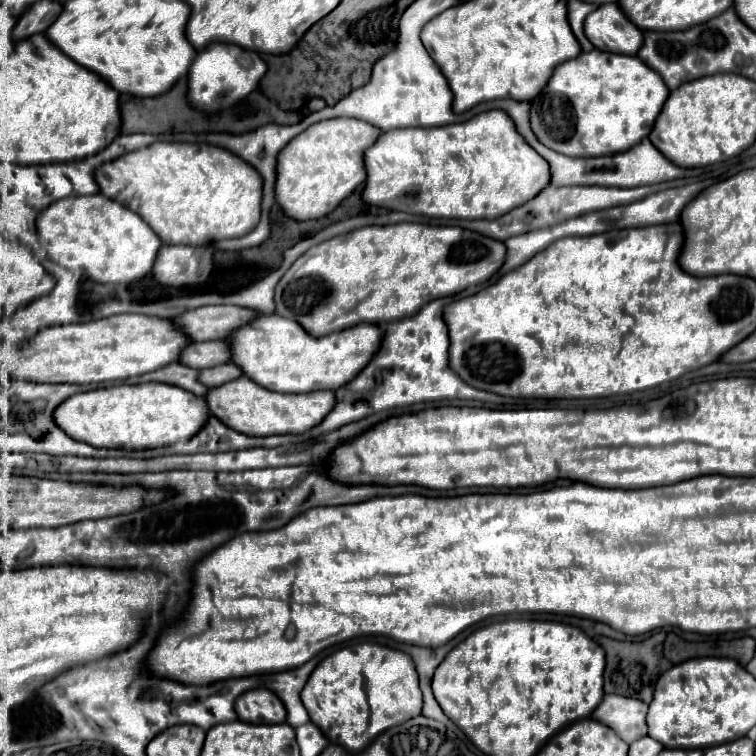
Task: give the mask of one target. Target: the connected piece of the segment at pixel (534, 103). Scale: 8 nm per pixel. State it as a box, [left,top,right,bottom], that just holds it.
[531,50,669,156]

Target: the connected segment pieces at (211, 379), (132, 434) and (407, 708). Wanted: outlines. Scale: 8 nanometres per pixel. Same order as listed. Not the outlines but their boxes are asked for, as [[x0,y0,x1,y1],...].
[[199,364,241,388],[53,382,207,450],[301,642,423,752]]

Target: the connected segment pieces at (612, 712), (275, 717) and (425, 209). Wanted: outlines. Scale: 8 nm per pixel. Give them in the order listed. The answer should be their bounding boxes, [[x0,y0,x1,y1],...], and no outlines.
[[591,694,647,744],[235,688,285,724],[361,110,549,220]]

